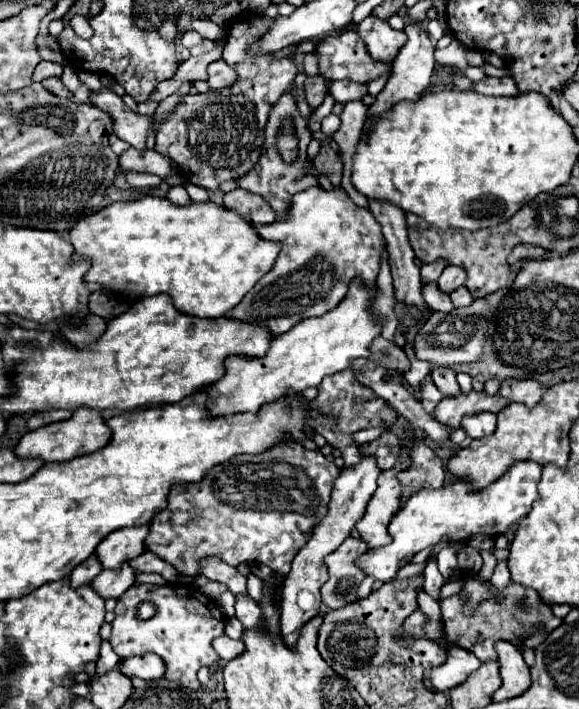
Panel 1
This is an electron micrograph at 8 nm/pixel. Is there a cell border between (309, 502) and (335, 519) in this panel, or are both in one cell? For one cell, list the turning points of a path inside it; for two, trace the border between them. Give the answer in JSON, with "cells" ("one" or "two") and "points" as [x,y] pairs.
{"cells":"two","points":[[294,558],[308,543],[312,530],[320,524],[325,513],[328,513],[333,485],[336,478],[340,476],[341,470]]}

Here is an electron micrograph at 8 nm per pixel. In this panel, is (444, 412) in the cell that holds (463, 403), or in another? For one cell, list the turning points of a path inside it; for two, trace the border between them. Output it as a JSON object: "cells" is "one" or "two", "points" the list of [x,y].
{"cells":"one","points":[[455,413]]}

